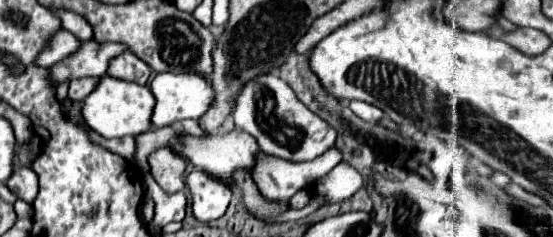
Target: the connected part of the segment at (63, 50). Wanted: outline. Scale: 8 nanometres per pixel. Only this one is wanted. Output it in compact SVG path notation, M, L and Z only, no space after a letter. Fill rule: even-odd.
M58 30L48 42L48 46L36 56L36 64L42 66L42 68L48 68L52 66L54 62L62 60L64 56L68 56L70 52L76 52L78 48L78 40L74 34L70 34L68 30Z

